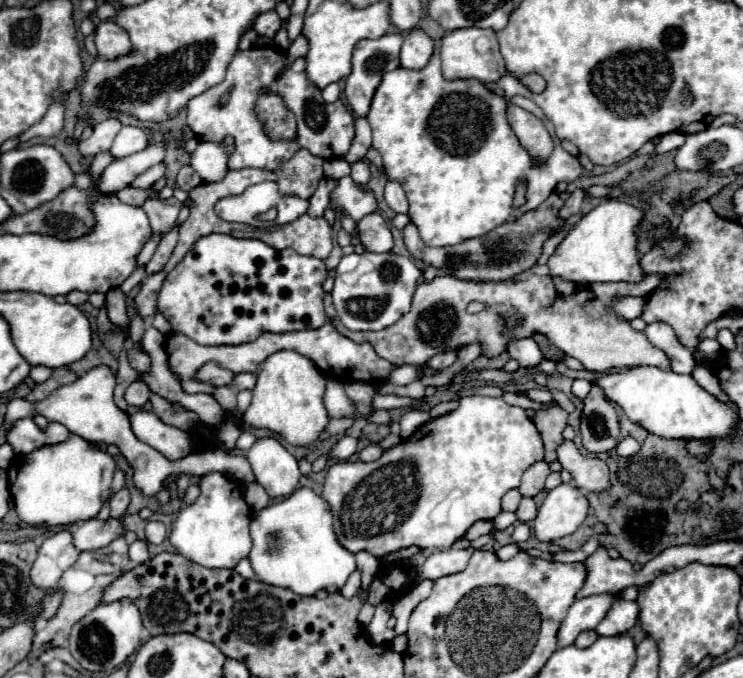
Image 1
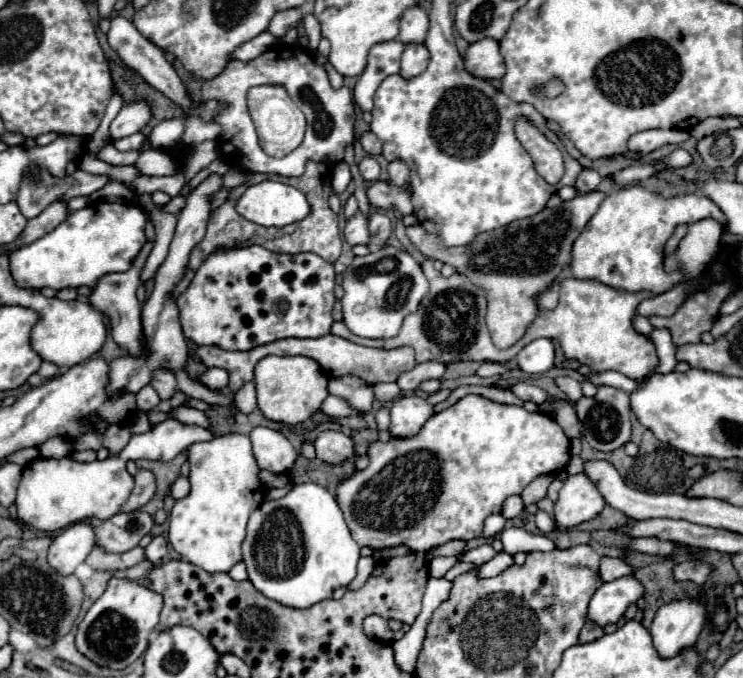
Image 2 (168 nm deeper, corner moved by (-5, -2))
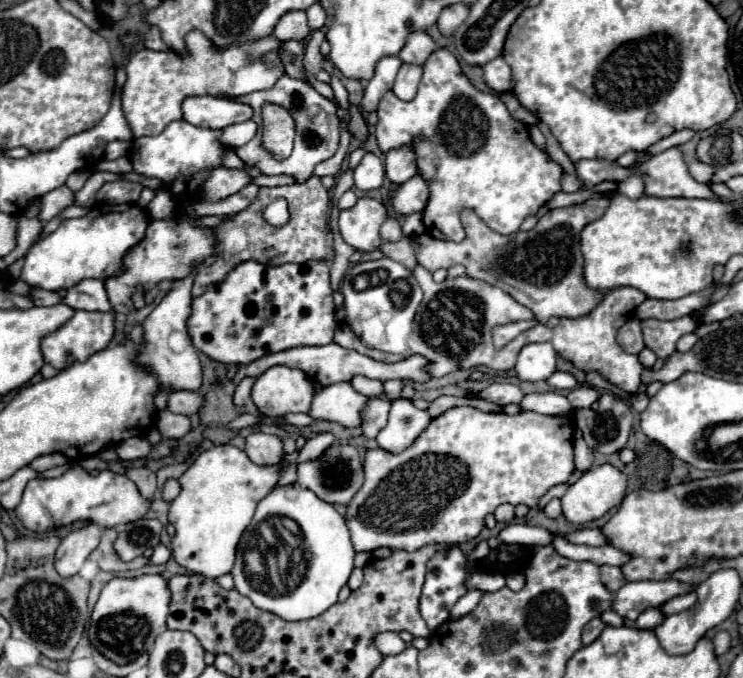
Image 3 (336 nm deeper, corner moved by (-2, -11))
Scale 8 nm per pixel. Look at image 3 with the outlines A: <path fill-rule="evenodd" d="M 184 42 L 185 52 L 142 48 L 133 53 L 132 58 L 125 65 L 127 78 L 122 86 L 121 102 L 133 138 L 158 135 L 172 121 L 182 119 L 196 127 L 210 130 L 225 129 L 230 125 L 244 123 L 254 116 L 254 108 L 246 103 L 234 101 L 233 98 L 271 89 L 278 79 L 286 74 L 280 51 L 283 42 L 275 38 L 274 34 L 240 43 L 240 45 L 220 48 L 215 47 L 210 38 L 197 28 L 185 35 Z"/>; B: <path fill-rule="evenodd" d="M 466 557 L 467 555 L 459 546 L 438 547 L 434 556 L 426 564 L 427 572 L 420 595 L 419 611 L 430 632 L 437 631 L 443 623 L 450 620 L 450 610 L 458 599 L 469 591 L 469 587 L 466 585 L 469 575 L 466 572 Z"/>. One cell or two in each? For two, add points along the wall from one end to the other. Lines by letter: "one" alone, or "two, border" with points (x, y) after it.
A: two, border (232, 98), (207, 94), (189, 96), (181, 103), (183, 118)
B: one

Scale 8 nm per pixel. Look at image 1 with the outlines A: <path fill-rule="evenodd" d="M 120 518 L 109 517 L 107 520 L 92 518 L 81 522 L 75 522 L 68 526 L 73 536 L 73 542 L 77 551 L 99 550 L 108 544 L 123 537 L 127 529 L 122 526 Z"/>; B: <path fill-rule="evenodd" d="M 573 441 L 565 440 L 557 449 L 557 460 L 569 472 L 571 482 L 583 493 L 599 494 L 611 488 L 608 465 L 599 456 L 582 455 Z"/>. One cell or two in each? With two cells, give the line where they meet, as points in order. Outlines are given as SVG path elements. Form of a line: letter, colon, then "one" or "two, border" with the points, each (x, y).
A: one
B: one

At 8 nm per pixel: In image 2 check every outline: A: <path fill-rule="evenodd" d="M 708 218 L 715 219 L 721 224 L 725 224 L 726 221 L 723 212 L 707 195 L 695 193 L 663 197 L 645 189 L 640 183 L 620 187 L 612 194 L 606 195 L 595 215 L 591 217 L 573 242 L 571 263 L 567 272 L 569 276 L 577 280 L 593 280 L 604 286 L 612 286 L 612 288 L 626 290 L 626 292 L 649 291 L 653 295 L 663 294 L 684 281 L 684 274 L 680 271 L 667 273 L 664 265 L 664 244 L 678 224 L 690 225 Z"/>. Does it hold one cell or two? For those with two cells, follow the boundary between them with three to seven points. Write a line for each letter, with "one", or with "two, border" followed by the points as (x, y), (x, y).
A: one

